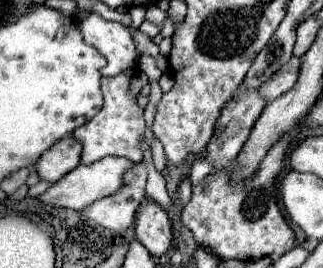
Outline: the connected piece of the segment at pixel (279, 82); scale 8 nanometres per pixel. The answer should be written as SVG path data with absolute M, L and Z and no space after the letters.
M293 57L289 63L285 63L277 73L273 73L261 87L259 87L259 93L265 101L273 101L277 97L281 97L283 93L287 93L295 83L297 83L297 77L299 77L299 65L301 65L301 59Z

